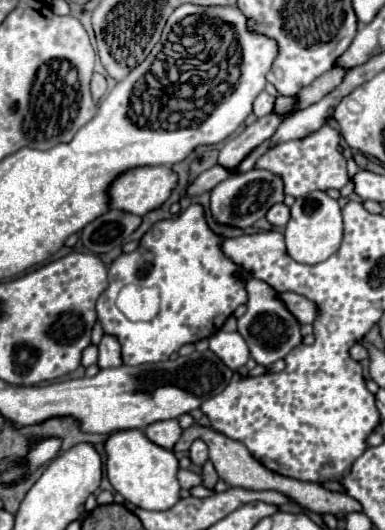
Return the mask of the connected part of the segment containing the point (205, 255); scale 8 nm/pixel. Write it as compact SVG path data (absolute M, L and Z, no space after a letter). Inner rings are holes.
M190 205L184 213L180 213L178 217L172 219L164 219L154 223L154 227L142 237L140 247L132 253L124 253L120 255L108 269L108 289L100 295L98 303L96 303L96 311L98 311L98 321L104 329L106 335L112 335L118 339L118 343L122 345L122 357L126 365L142 365L142 363L156 363L156 361L168 361L172 353L176 353L184 343L196 343L200 339L210 337L212 333L216 333L222 323L236 311L238 305L246 303L246 289L244 289L244 281L238 281L232 273L234 271L242 271L238 265L232 265L232 261L228 261L228 257L224 257L224 253L220 253L220 237L214 235L204 219L204 209L202 205ZM124 285L140 285L140 287L158 287L160 289L160 313L158 317L154 317L152 321L140 321L140 323L132 323L128 321L116 303L118 291Z

